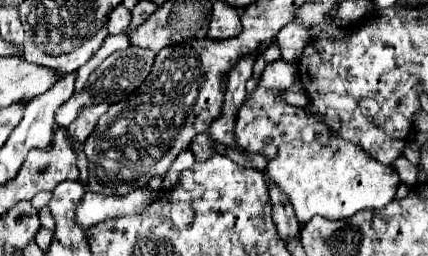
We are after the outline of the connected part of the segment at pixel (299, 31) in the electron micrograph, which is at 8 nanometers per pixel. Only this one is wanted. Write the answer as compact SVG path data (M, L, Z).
M290 23L278 33L282 57L290 63L298 63L302 47L308 43L308 27L304 23Z

